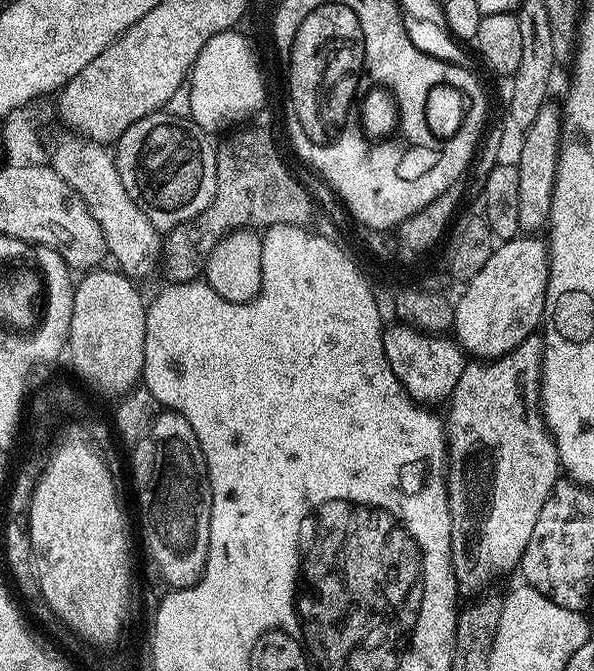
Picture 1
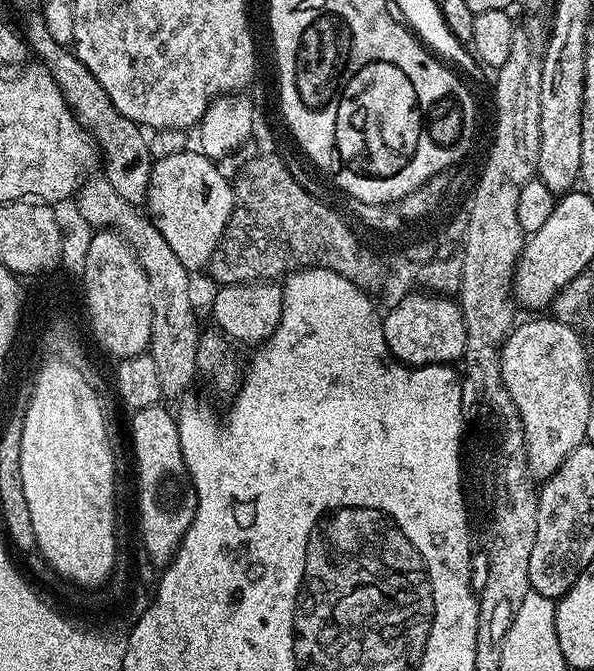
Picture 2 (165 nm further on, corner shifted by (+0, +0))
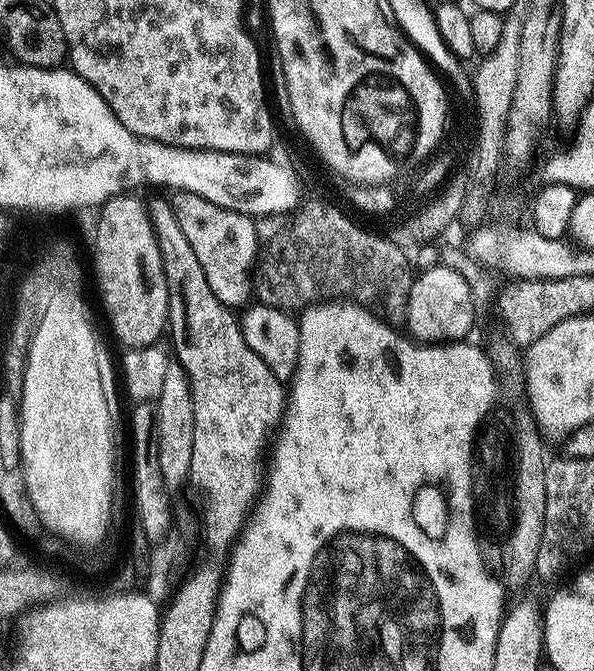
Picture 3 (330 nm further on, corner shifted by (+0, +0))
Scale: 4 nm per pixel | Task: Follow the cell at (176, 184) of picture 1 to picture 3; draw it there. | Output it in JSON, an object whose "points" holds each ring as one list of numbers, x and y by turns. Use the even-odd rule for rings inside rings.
{"points":[[177,191,170,203,172,213,178,218,178,226,182,226,182,234,186,234,190,246,194,246,194,254,198,257,202,271,206,273,206,282,210,282,210,290,214,290,218,302,233,310,243,309,254,296,254,269,258,264,256,220,251,216,235,213,234,210,222,209,194,193]]}

